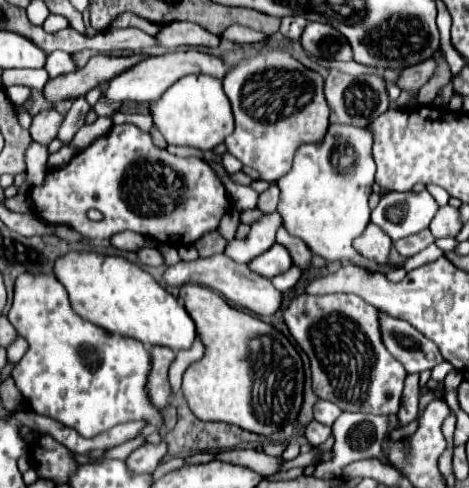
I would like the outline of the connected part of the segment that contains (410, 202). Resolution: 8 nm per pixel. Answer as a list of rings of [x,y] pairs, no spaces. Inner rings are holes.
[[[394,191],[380,197],[378,207],[372,211],[372,221],[396,241],[426,229],[436,211],[438,203],[428,191]]]

